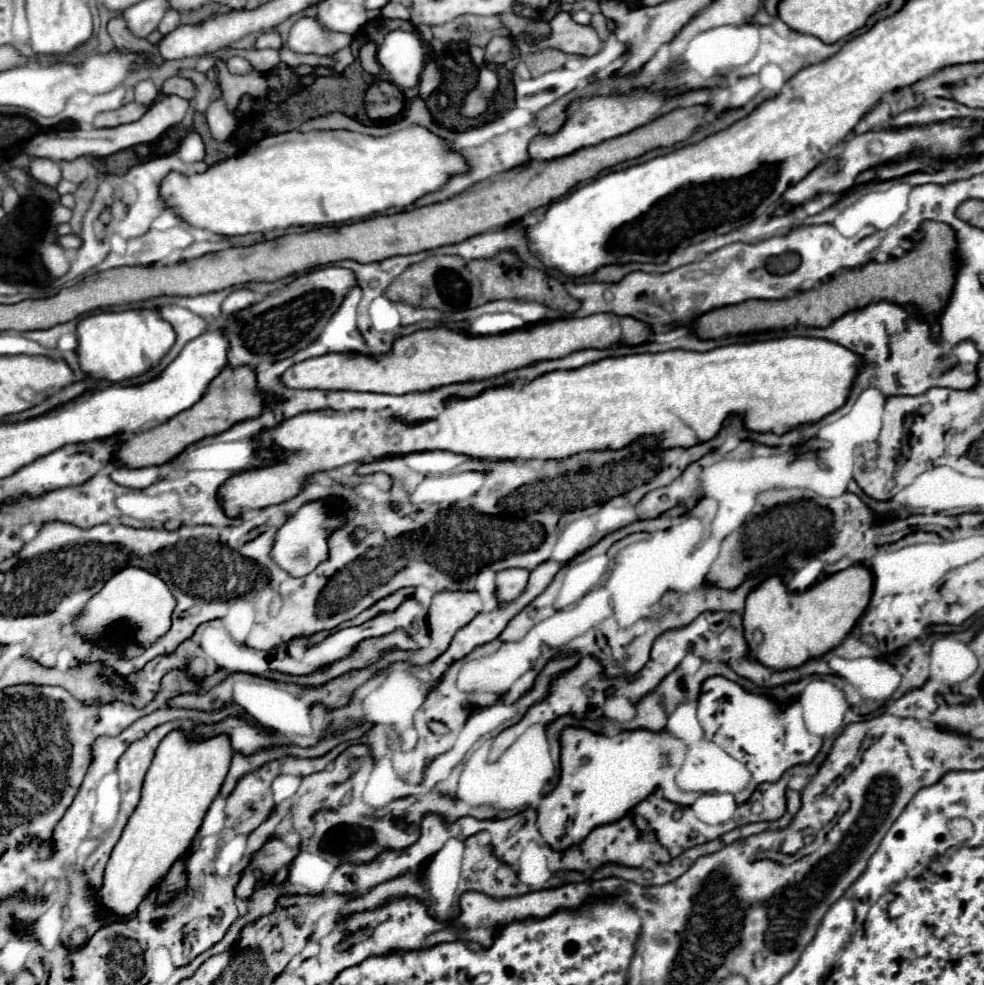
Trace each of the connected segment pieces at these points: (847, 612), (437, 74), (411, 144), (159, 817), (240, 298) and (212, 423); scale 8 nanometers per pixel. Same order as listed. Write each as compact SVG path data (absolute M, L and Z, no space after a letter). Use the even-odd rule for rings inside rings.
M855 564L849 566L841 572L835 572L831 576L821 578L813 586L809 586L805 592L791 592L781 576L769 576L765 578L759 586L755 586L747 600L745 600L745 610L743 610L743 628L745 628L745 638L749 644L749 656L759 660L763 666L775 668L775 670L785 670L785 668L795 668L807 662L809 658L819 658L825 652L833 650L843 642L843 638L851 632L851 628L857 624L859 616L867 608L869 600L873 594L873 574L867 566Z
M430 59L421 75L419 95L422 99L429 98L442 83L442 73L434 59Z
M409 126L405 130L399 130L397 134L391 136L383 136L383 138L373 138L373 136L365 136L365 134L357 134L357 132L347 132L347 130L313 130L313 132L283 132L277 136L267 136L263 140L259 140L257 144L251 146L251 150L241 152L239 156L231 156L225 158L213 166L209 166L205 172L199 174L179 174L179 172L171 172L167 174L167 178L163 178L163 182L159 182L159 194L163 194L163 202L167 202L167 208L177 214L181 220L185 220L187 224L195 226L195 228L205 228L211 230L215 234L221 236L237 236L237 234L249 234L249 232L263 232L263 230L275 230L275 228L289 228L289 226L331 226L331 224L345 224L351 222L353 218L367 218L371 214L379 214L385 212L391 206L397 208L405 208L411 202L415 202L417 198L439 190L453 174L457 172L465 172L467 164L465 158L457 152L453 152L441 138L437 138L435 134L431 134L429 130L421 128L421 126Z
M173 730L163 738L147 770L141 802L131 814L105 868L101 900L107 908L119 916L135 912L145 894L163 880L171 864L189 850L207 806L221 790L231 758L233 748L227 734L189 740L181 730Z
M239 288L235 292L231 292L225 302L221 304L221 310L223 310L223 316L233 316L245 308L249 308L251 304L255 302L255 292L251 288Z
M227 366L227 370L223 370L223 374L215 376L215 382L211 382L211 386L207 388L207 394L203 394L203 398L195 406L191 406L191 410L179 412L169 422L165 422L149 432L131 436L127 442L123 442L121 446L115 448L113 460L121 462L125 468L143 468L143 466L165 464L171 458L175 458L181 450L185 450L185 446L189 446L191 442L197 442L211 434L219 434L239 420L259 416L261 402L263 402L263 398L255 390L255 372L249 366L237 366L237 368Z

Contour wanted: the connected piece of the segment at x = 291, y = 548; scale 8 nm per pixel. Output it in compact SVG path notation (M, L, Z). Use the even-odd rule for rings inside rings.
M325 498L325 500L303 504L299 508L299 512L295 516L287 518L287 522L279 528L275 546L271 552L273 560L285 572L289 572L291 576L297 576L297 578L313 572L315 566L327 558L327 536L345 522L345 514L347 514L347 506L341 498Z

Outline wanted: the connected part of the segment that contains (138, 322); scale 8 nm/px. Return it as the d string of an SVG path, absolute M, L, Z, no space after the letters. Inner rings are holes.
M157 310L99 312L79 320L77 324L77 356L83 372L93 378L121 382L143 374L157 366L175 342L173 326L161 318Z

